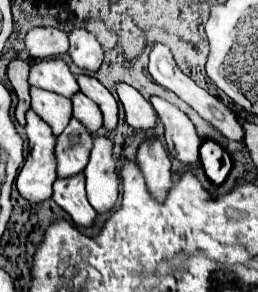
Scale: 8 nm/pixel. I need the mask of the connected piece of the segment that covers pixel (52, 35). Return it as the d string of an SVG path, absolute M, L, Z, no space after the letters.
M33 27L25 35L25 47L31 53L31 57L49 59L67 53L69 39L67 33L55 27Z

